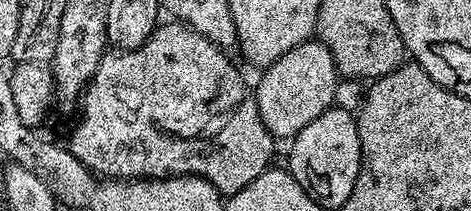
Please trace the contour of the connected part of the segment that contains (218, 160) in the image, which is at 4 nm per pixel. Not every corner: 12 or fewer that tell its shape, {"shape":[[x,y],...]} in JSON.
{"shape":[[173,19],[110,51],[72,151],[102,179],[244,191],[276,139]]}

